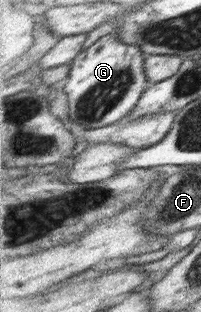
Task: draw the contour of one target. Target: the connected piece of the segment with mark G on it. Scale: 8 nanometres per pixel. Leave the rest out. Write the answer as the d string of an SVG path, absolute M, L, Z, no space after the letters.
M116 32L82 50L69 64L69 80L64 86L70 101L70 120L88 130L116 124L130 116L151 84L142 53L140 46L124 44Z

